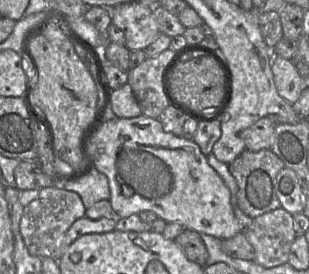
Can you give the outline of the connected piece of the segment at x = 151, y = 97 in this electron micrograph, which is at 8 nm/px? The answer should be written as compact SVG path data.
M169 48L156 57L146 58L137 67L127 71L127 83L141 108L142 115L159 119L168 107L163 92L163 77L175 53Z

